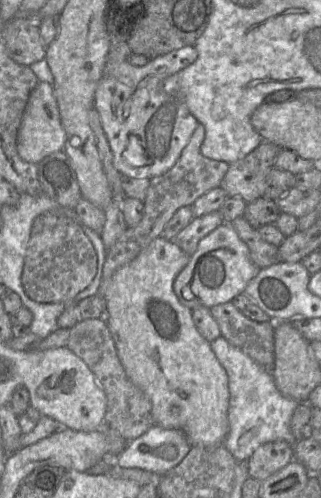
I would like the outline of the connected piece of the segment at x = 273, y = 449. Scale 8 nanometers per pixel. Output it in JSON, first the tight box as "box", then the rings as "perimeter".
{"box":[246,440,294,481],"perimeter":[[[281,440],[259,446],[246,463],[249,476],[263,481],[292,460],[294,460],[294,445]]]}

